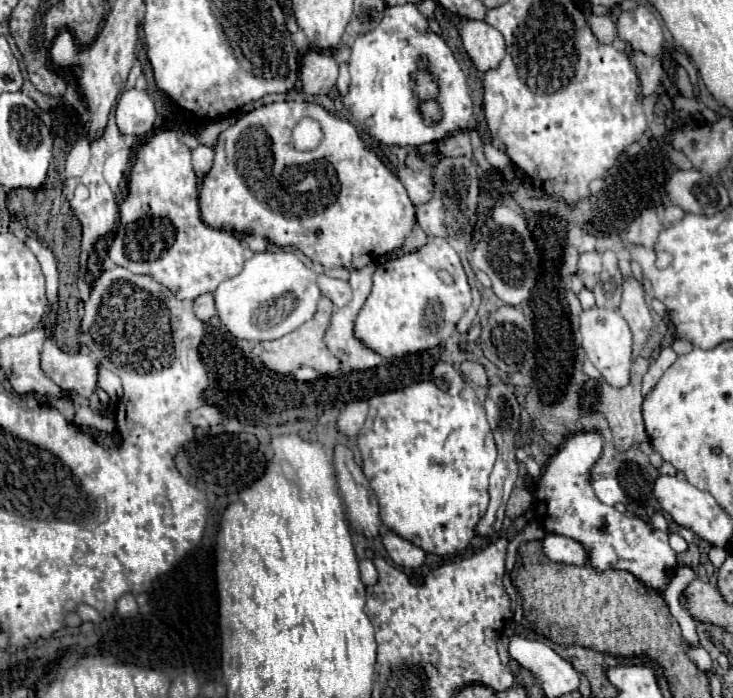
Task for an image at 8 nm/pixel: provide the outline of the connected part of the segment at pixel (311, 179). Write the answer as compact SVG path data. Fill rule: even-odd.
M274 101L262 105L220 133L214 153L212 169L206 173L200 189L200 213L204 223L210 227L230 233L260 235L280 247L296 247L314 263L320 263L328 269L366 267L378 257L400 249L406 237L412 233L416 207L408 199L400 179L364 147L356 127L350 121L330 115L320 105L296 101ZM306 115L320 121L324 129L324 141L320 149L300 153L290 145L290 135L292 127Z

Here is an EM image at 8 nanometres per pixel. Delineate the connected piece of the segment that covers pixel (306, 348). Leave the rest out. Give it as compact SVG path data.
M322 297L322 299L318 301L318 311L316 311L316 315L314 315L310 321L306 321L302 327L298 327L296 331L292 331L292 333L288 333L288 335L284 335L284 337L280 337L280 339L256 343L254 349L252 349L252 353L254 353L256 357L260 357L262 363L264 363L268 369L272 369L272 371L276 371L276 373L282 373L282 375L294 373L294 371L300 369L300 367L312 367L312 369L316 369L316 371L320 371L320 373L332 373L332 371L340 369L340 361L338 361L334 355L330 355L330 351L326 349L326 345L324 345L324 341L322 341L324 331L326 331L328 325L330 325L332 309L334 309L332 301L330 301L328 297Z

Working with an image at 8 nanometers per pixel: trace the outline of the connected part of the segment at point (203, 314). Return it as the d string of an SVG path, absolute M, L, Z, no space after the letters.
M206 293L206 295L200 295L194 299L194 313L202 323L208 323L216 315L212 293Z

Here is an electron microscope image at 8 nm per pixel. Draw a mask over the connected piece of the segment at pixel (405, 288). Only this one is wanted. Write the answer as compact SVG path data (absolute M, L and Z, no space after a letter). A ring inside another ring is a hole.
M432 237L426 247L392 259L376 269L372 293L356 317L354 335L368 349L389 361L406 353L438 347L454 333L460 315L470 307L470 303L470 285L458 253L446 239ZM438 269L446 269L454 277L454 283L442 283L436 273Z

